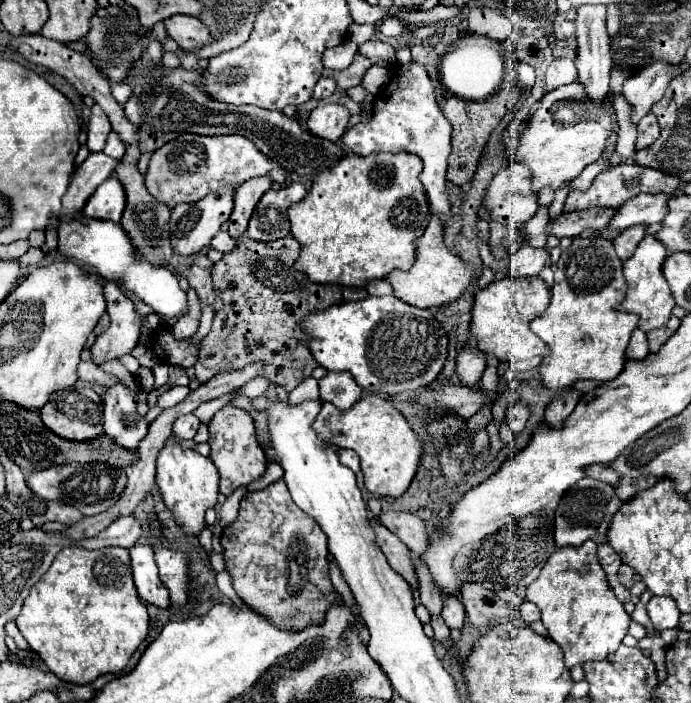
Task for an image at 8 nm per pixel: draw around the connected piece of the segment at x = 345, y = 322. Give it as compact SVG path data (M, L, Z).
M366 296L358 302L342 302L338 306L326 308L324 312L304 316L304 320L300 320L300 328L304 328L304 332L310 336L310 352L322 368L350 372L364 390L382 396L394 396L404 390L428 386L438 378L446 360L448 336L440 322L428 310L414 308L396 296Z

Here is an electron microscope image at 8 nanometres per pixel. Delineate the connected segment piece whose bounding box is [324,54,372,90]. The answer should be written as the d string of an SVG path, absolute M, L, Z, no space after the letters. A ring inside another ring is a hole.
M356 54L356 58L354 58L354 62L346 68L346 70L324 70L324 76L334 76L336 78L336 84L338 84L338 88L340 90L346 90L346 88L352 88L352 86L358 86L360 84L360 80L362 80L362 76L364 76L364 72L368 70L372 66L372 62L366 58L366 56L362 56L362 54Z

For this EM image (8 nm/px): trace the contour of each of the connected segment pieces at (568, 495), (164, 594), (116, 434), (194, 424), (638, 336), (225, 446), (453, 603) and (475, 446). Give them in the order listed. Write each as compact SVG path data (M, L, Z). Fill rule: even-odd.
M590 478L578 480L568 492L564 492L564 496L556 508L556 516L554 516L554 542L556 542L556 546L558 548L564 548L564 546L578 548L586 540L592 540L596 544L604 544L606 532L612 524L614 514L620 510L620 506L622 506L622 502L616 498L610 484L590 480Z
M134 546L130 550L130 558L132 558L134 584L138 588L140 598L160 610L168 610L170 608L168 588L158 578L158 568L154 562L152 548L150 546Z
M122 382L108 388L104 396L104 434L122 448L136 450L146 432L148 424L136 414L132 392Z
M186 414L186 416L180 416L176 422L174 422L174 436L180 438L180 440L192 440L196 430L200 426L200 420L194 416L194 414Z
M636 328L632 332L630 344L626 348L626 358L630 358L630 360L642 360L646 356L648 356L648 340L646 340L646 334Z
M226 404L222 410L214 414L208 428L210 428L210 438L208 438L210 460L216 464L220 472L220 494L230 496L238 486L246 486L264 474L268 458L256 440L254 420L246 410Z
M442 596L442 600L444 600L442 618L446 620L446 626L460 630L464 626L464 618L466 618L464 604L462 604L460 596Z
M480 430L480 432L476 432L474 434L474 438L472 438L472 452L474 454L480 454L484 448L488 448L488 434L486 434L486 430Z

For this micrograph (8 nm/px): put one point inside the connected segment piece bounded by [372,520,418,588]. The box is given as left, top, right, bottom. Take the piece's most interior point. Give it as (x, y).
(397, 552)

